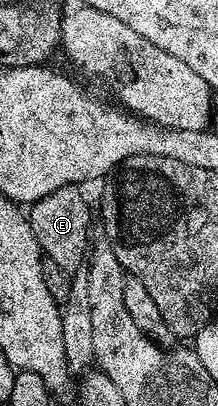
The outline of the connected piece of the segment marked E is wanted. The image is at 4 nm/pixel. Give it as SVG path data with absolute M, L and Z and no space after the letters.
M67 185L58 191L54 191L50 195L46 195L42 199L33 201L30 208L27 210L26 216L30 227L34 231L34 235L38 239L41 250L45 257L54 259L54 263L58 263L58 267L62 267L66 272L76 275L81 272L80 269L85 268L86 262L90 257L90 244L88 245L88 236L92 233L92 213L94 217L94 209L88 206L86 198L80 194L79 188Z

